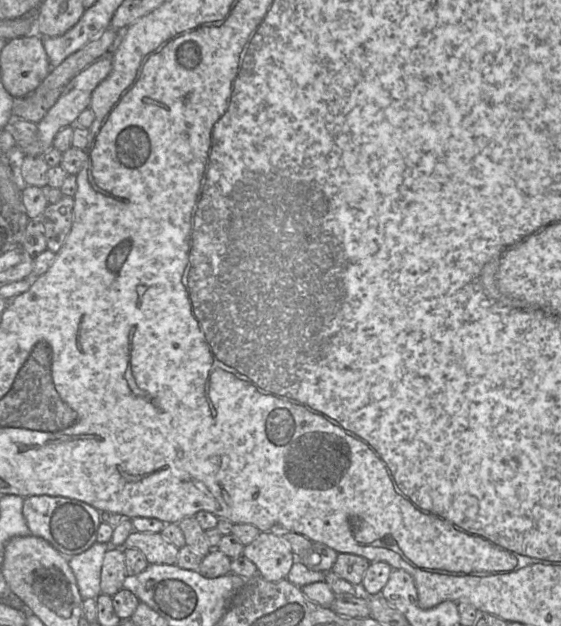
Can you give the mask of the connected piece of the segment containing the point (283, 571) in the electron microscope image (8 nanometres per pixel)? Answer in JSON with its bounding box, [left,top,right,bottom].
[243,532,297,582]

